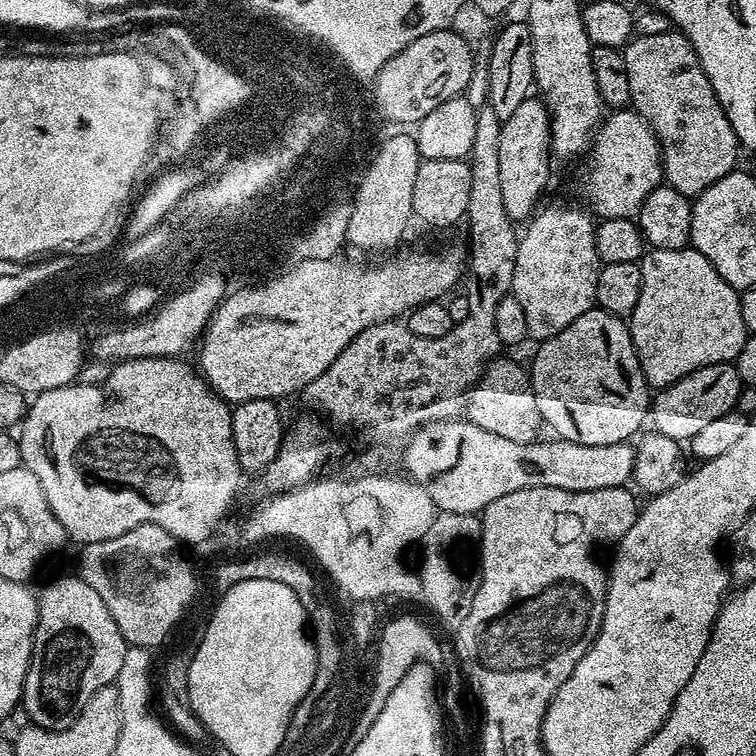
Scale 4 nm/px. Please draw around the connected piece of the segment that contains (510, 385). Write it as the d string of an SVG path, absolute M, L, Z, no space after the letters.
M497 358L484 369L480 382L475 384L466 397L466 416L474 426L510 438L510 442L531 444L537 439L536 431L542 428L538 398L534 398L531 375L525 365L507 358Z

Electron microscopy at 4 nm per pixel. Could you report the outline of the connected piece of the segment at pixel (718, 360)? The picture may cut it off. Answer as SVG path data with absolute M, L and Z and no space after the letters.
M691 246L678 250L652 248L645 251L638 263L642 270L642 294L638 294L638 306L634 306L627 326L644 381L659 390L686 378L694 370L702 370L702 366L733 363L750 335L742 322L740 292L725 282L707 258Z

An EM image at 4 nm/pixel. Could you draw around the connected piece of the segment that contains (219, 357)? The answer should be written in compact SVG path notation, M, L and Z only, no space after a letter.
M396 250L391 253L381 264L363 264L360 260L339 260L339 255L330 255L328 257L316 257L314 262L308 265L301 265L296 268L291 275L283 275L283 279L275 279L275 284L269 282L266 286L258 286L258 292L243 292L233 297L225 295L216 313L208 321L207 327L203 331L202 339L199 341L200 348L200 364L198 363L198 371L204 378L204 383L220 397L221 400L229 405L235 406L242 402L250 402L254 398L262 398L263 400L279 401L280 396L288 396L291 392L299 393L310 382L314 382L314 378L318 378L330 366L330 362L334 362L334 358L338 358L338 354L342 354L342 350L346 350L346 346L350 346L350 342L354 342L354 338L358 334L362 334L362 330L366 330L375 324L381 324L387 320L396 320L405 314L417 308L419 304L425 304L431 300L440 300L447 297L453 291L452 287L456 284L456 279L461 279L462 264L455 260L452 256L443 256L440 252L400 252Z

